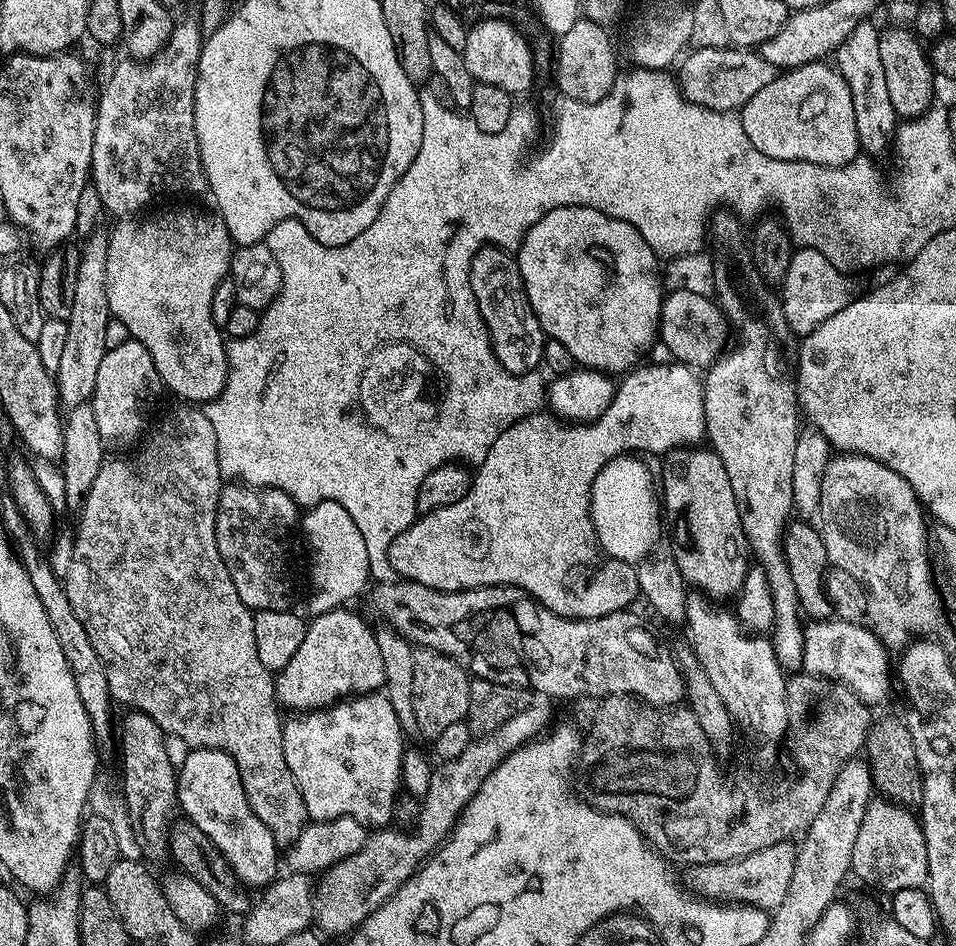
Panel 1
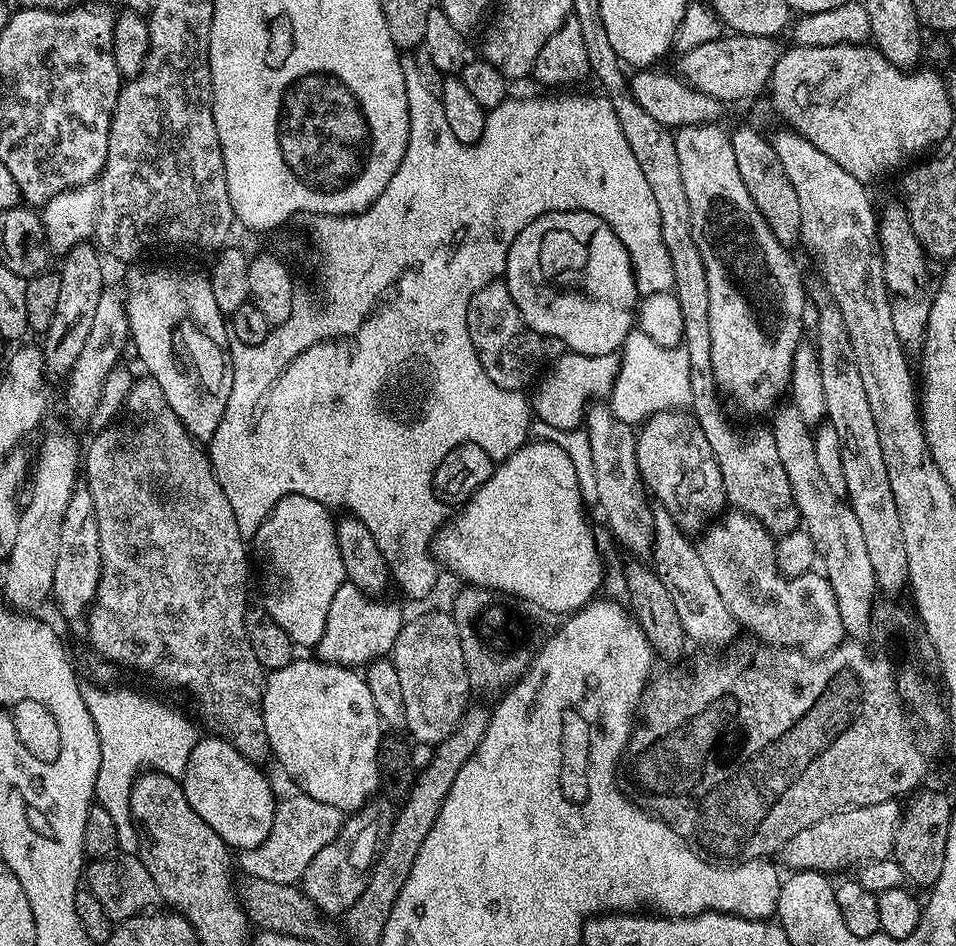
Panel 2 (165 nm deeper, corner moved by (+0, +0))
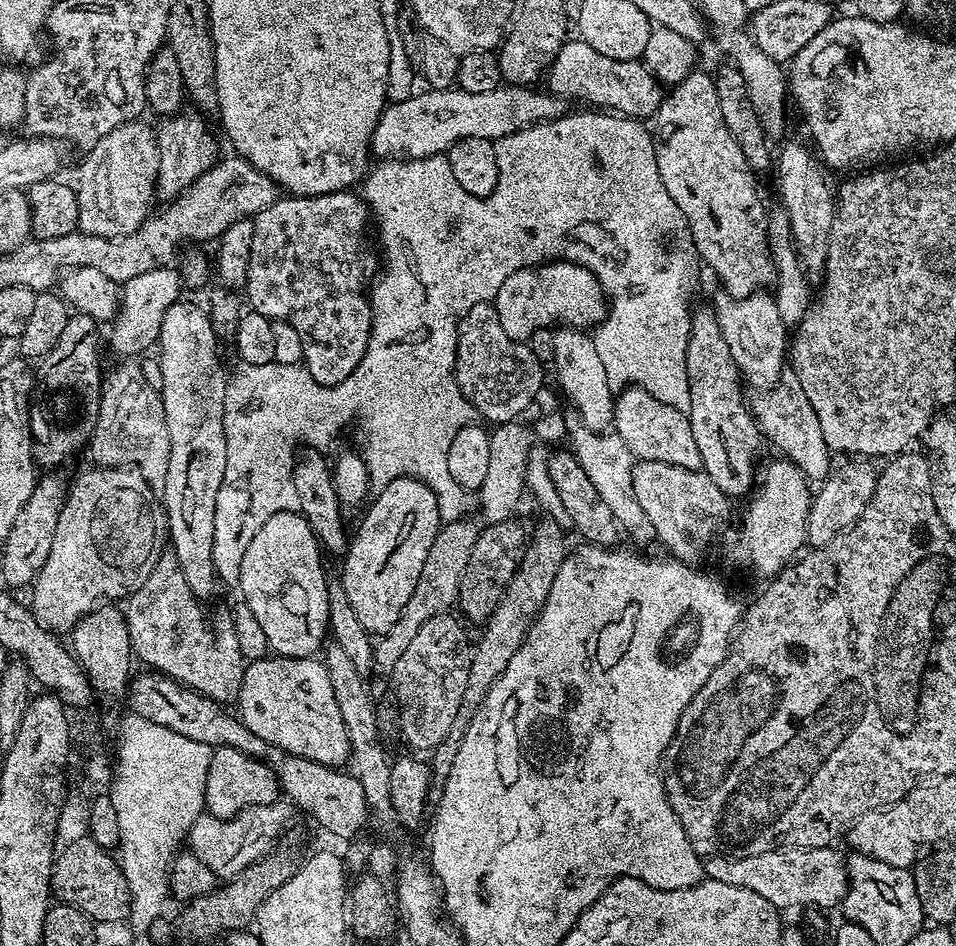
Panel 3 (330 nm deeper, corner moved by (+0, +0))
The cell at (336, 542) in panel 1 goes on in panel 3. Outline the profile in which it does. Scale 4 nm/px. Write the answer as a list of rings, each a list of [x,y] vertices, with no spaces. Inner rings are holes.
[[[296,510],[266,518],[258,534],[250,538],[246,554],[242,554],[238,591],[244,595],[242,602],[258,618],[269,649],[277,656],[315,657],[325,643],[324,635],[329,635],[328,576],[320,556],[322,549],[315,532]]]

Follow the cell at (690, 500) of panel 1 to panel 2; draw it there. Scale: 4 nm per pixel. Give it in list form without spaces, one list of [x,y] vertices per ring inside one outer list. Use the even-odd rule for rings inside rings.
[[[687,411],[659,412],[639,425],[636,457],[645,489],[660,499],[659,507],[665,508],[685,533],[699,533],[725,511],[722,470],[718,470],[714,450],[710,450],[702,426]]]

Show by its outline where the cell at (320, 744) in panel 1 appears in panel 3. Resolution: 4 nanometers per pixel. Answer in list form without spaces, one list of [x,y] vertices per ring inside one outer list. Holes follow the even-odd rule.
[[[269,654],[262,660],[251,661],[244,669],[239,704],[240,721],[250,726],[258,738],[266,738],[266,742],[290,754],[328,768],[349,763],[352,748],[346,725],[334,698],[330,674],[319,659]]]

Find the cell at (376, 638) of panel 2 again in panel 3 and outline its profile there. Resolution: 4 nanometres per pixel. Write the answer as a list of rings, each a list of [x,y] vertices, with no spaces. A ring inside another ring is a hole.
[[[413,476],[394,478],[394,482],[383,485],[377,492],[380,493],[377,496],[375,493],[363,509],[364,517],[361,518],[356,532],[354,528],[348,551],[343,557],[344,565],[338,569],[342,590],[346,590],[346,598],[350,598],[358,614],[358,622],[362,622],[369,634],[390,630],[390,626],[398,622],[398,614],[402,614],[406,602],[410,602],[410,594],[414,594],[414,582],[418,582],[418,574],[422,574],[422,566],[426,566],[426,554],[430,554],[430,546],[434,546],[434,538],[442,527],[438,498],[434,490],[430,490],[430,486]]]

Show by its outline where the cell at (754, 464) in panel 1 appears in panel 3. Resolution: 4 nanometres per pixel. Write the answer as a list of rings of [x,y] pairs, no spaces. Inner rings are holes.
[[[693,70],[671,85],[670,91],[661,99],[654,117],[655,123],[660,123],[654,128],[658,174],[682,210],[697,257],[703,260],[708,256],[703,263],[724,283],[723,291],[732,296],[749,296],[761,286],[775,285],[776,268],[768,268],[768,260],[764,260],[768,212],[756,185],[758,176],[722,122],[713,77]]]

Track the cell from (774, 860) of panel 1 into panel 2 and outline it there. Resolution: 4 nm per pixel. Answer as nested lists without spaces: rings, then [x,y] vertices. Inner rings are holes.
[[[896,800],[871,804],[868,808],[842,808],[826,818],[814,822],[806,830],[798,830],[782,849],[782,857],[792,870],[833,874],[839,868],[851,864],[863,866],[875,860],[887,860],[892,856],[896,828],[900,824],[902,808]]]

